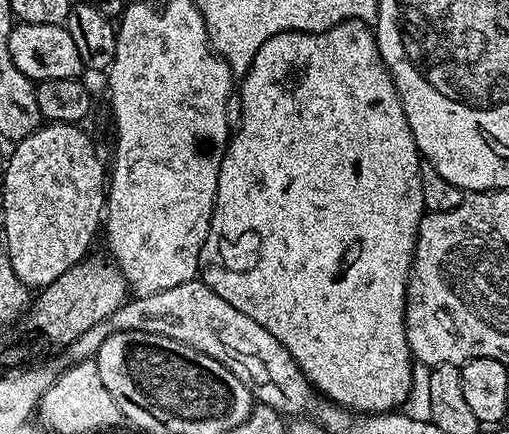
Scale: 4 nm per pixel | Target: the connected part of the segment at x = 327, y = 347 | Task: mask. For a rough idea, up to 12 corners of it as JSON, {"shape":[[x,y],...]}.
{"shape":[[373,27],[270,36],[199,281],[407,403],[422,155]]}

